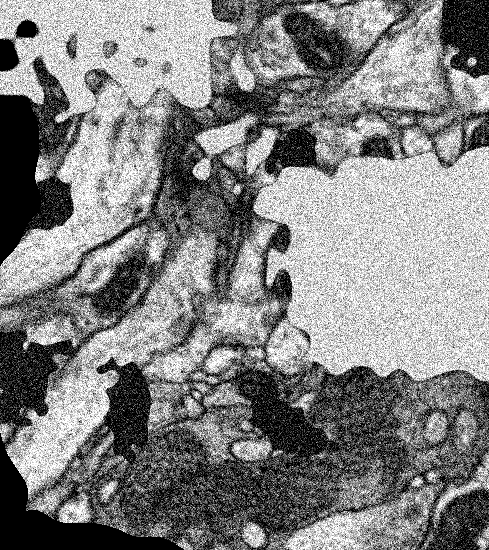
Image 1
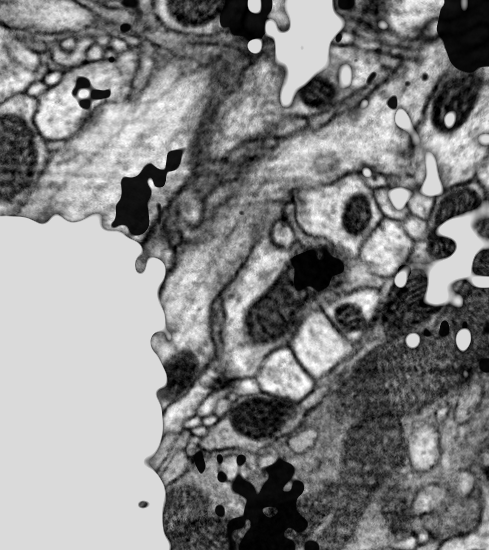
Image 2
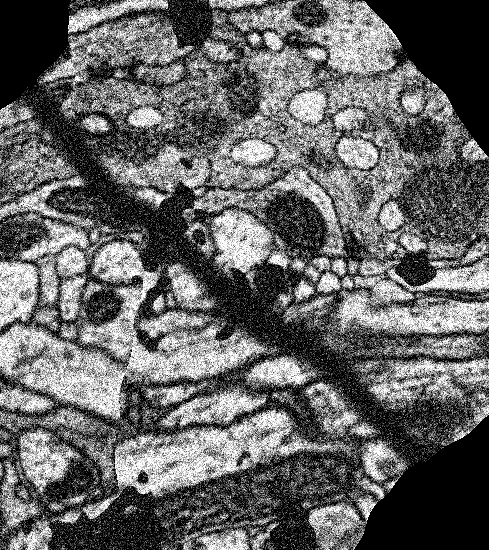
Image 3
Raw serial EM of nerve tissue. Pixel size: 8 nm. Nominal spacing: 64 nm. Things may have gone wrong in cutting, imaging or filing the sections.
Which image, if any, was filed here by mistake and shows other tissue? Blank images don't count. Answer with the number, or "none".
none

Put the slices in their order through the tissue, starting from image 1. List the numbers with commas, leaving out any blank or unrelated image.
1, 2, 3

